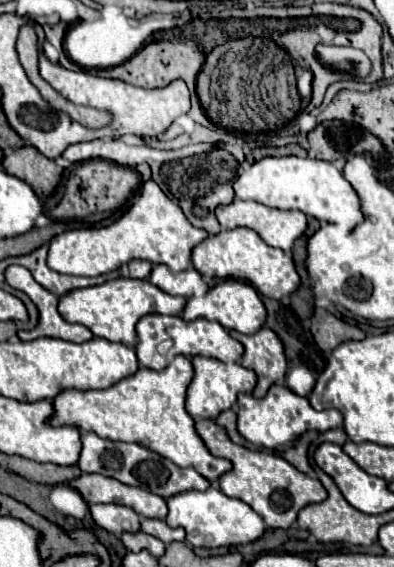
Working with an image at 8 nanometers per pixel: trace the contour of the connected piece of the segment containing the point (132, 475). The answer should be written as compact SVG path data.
M84 433L82 435L82 453L80 453L80 461L78 467L84 473L100 473L112 479L118 479L120 483L126 485L134 485L134 487L142 487L148 489L164 499L170 499L178 493L196 489L196 491L206 491L210 487L210 483L194 469L186 467L178 467L172 461L160 457L158 453L138 445L138 443L116 443L116 441L108 441L98 437L96 433Z

